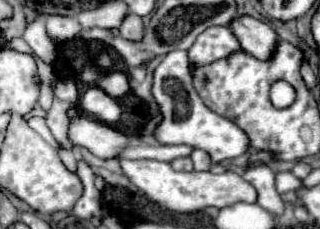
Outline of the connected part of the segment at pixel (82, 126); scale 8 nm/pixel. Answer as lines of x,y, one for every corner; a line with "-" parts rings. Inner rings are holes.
88,117
70,119
68,139
72,145
86,147
88,151
92,151
94,155
104,157
104,159
116,157
126,145
124,133
114,131
108,125
104,125
100,121
92,121

